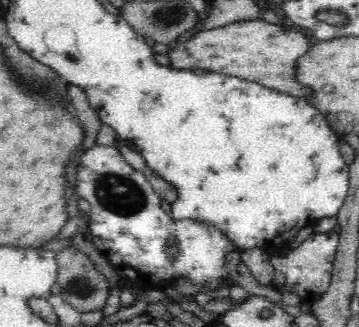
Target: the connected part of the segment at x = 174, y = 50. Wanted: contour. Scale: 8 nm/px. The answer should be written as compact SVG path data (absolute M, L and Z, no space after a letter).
M253 19L253 21L229 23L219 29L187 36L170 46L168 56L171 67L178 70L200 67L209 71L219 71L225 75L251 79L265 87L271 87L295 97L307 97L311 89L309 87L305 89L295 77L297 59L307 51L309 51L309 41L303 33L283 25L267 23L263 19Z

